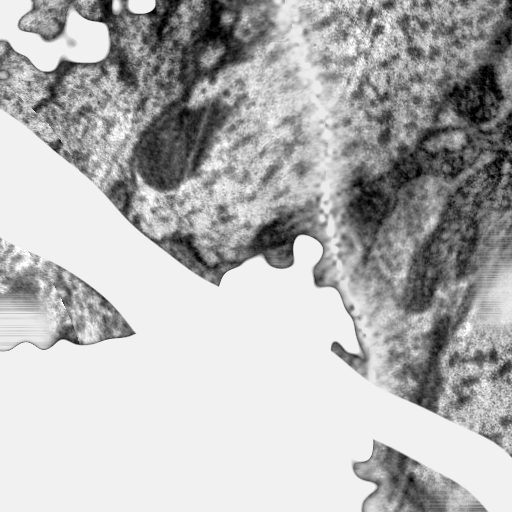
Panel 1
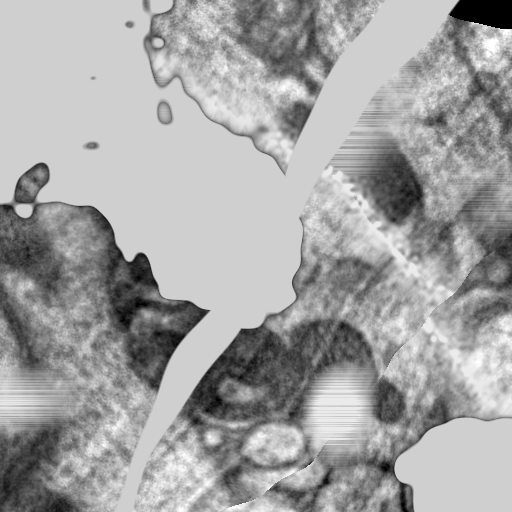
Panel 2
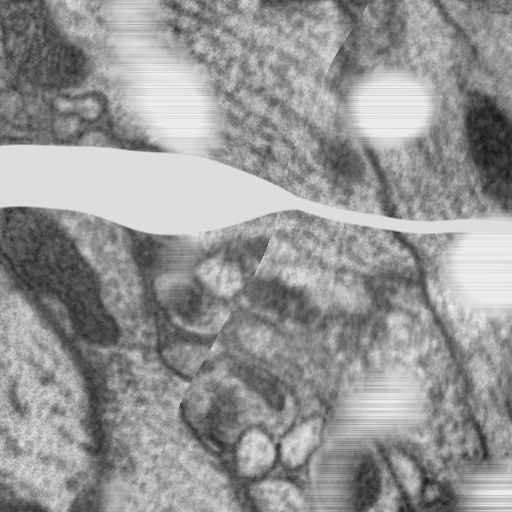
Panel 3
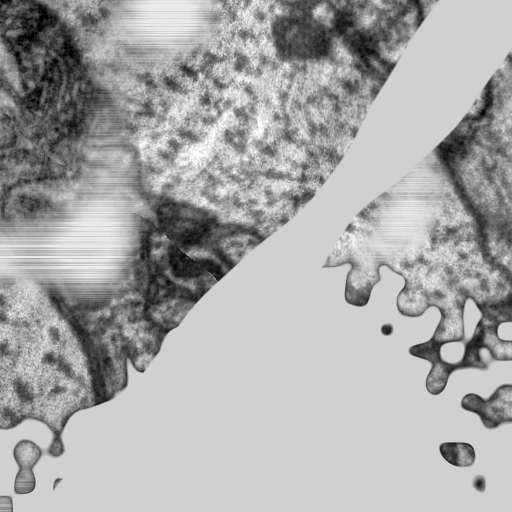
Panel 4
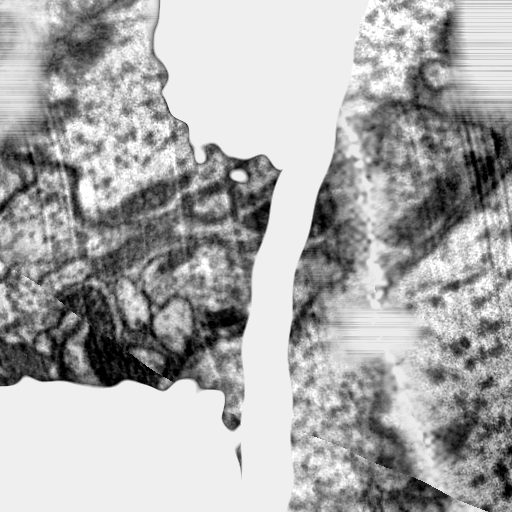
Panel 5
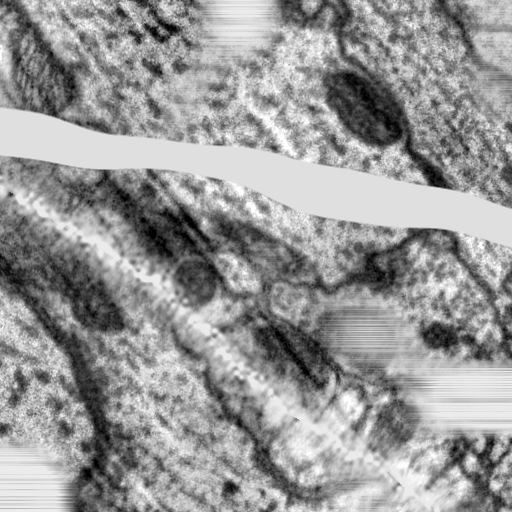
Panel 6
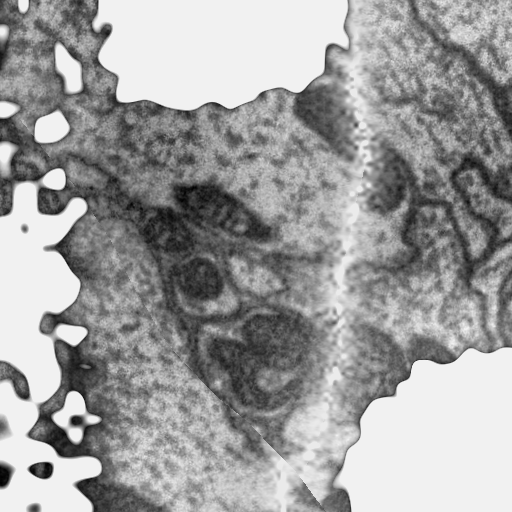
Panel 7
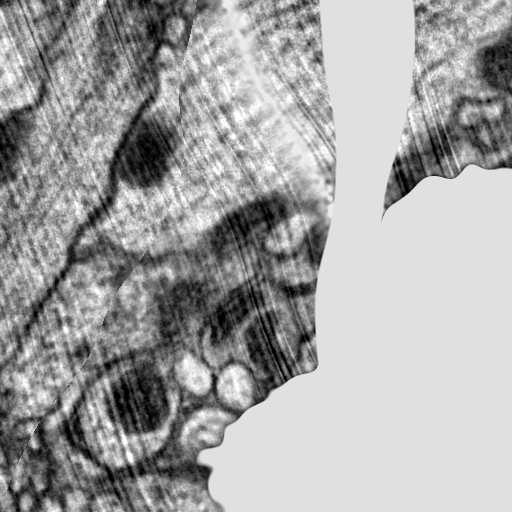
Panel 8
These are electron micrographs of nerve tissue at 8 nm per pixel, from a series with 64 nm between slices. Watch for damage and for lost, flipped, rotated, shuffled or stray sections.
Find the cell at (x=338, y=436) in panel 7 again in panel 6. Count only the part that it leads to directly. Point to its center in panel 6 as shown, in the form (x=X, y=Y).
(x=348, y=410)

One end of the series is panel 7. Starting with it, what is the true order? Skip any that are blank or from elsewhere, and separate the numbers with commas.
7, 2, 1, 6, 8, 3, 4, 5

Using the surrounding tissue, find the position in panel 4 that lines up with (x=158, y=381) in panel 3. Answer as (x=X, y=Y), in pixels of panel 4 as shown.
(x=148, y=342)

